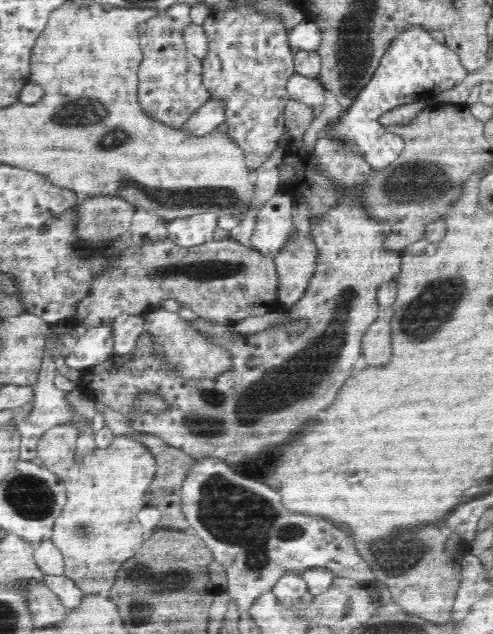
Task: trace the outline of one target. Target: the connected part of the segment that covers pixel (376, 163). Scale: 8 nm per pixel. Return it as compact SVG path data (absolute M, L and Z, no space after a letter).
M413 26L399 35L382 56L375 74L363 86L347 114L327 123L327 137L337 137L341 143L345 141L351 145L353 151L359 153L373 171L391 164L404 148L404 140L388 133L386 127L379 123L379 116L402 104L430 100L435 94L457 86L467 76L467 69L463 67L459 55L446 44L435 42L429 31Z

